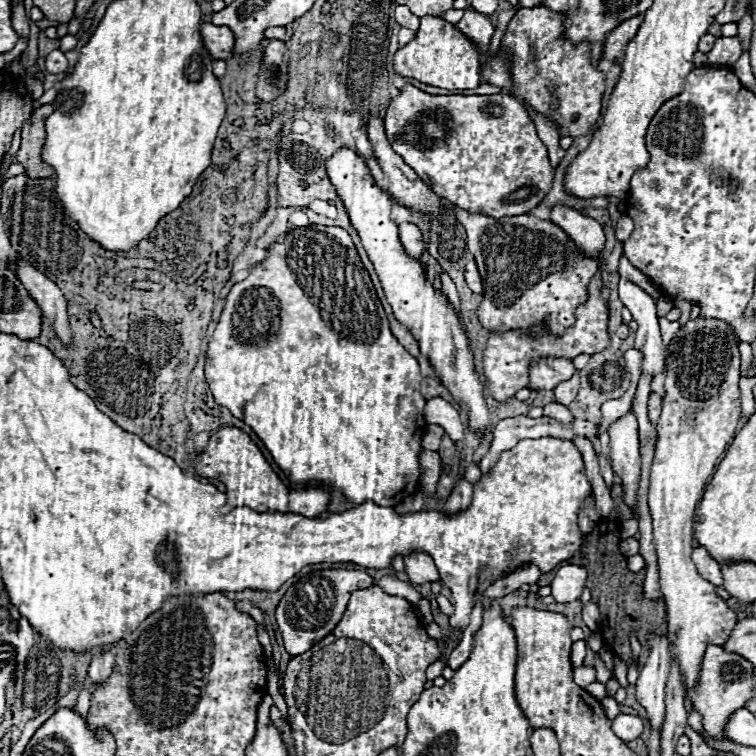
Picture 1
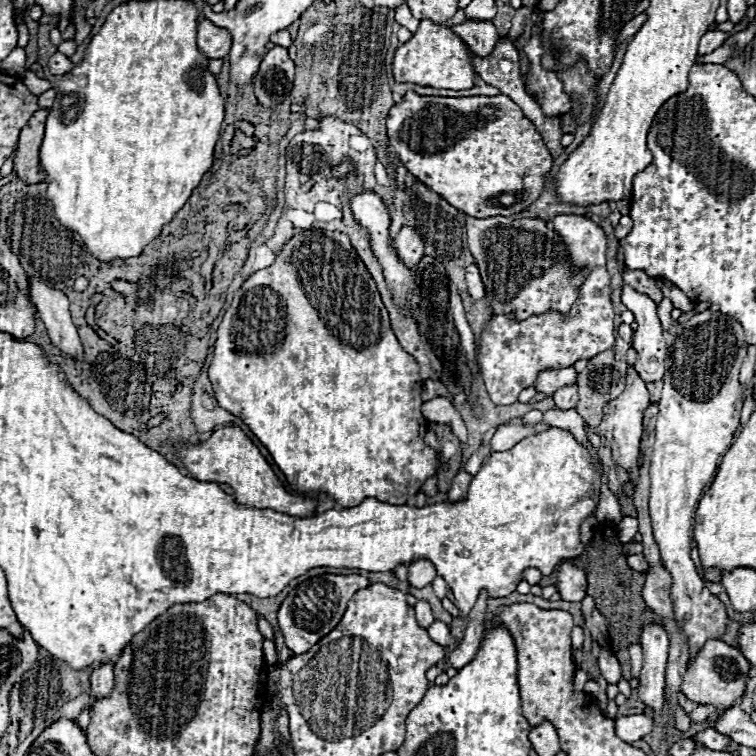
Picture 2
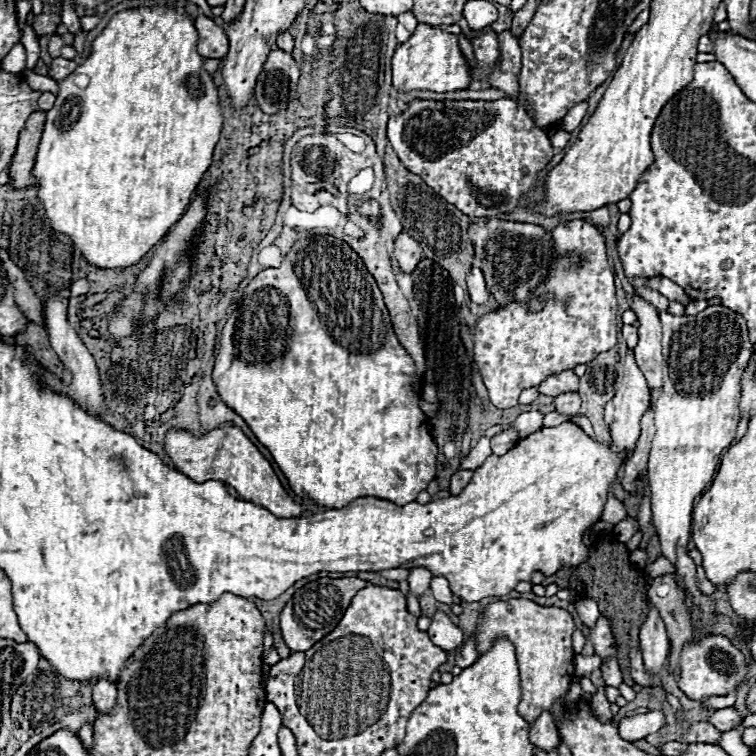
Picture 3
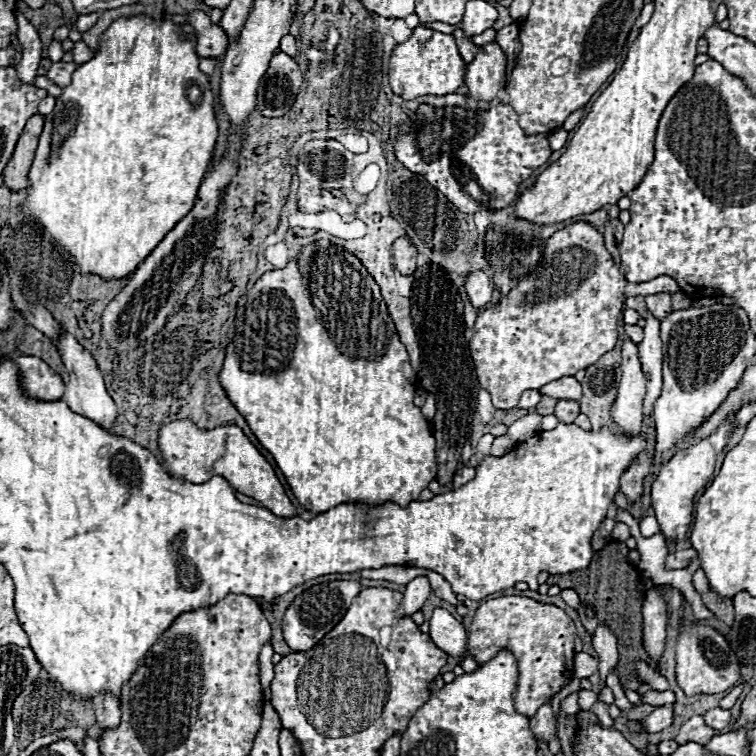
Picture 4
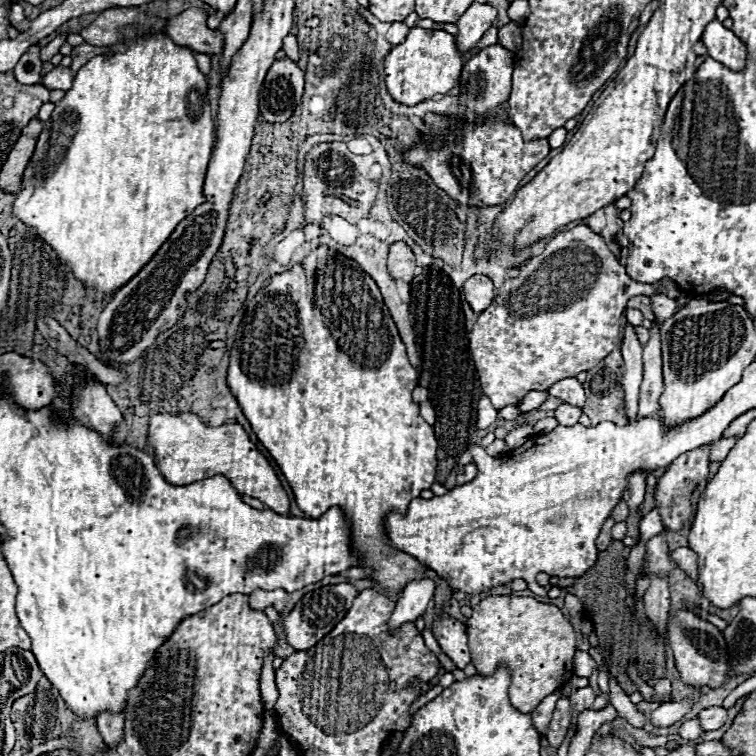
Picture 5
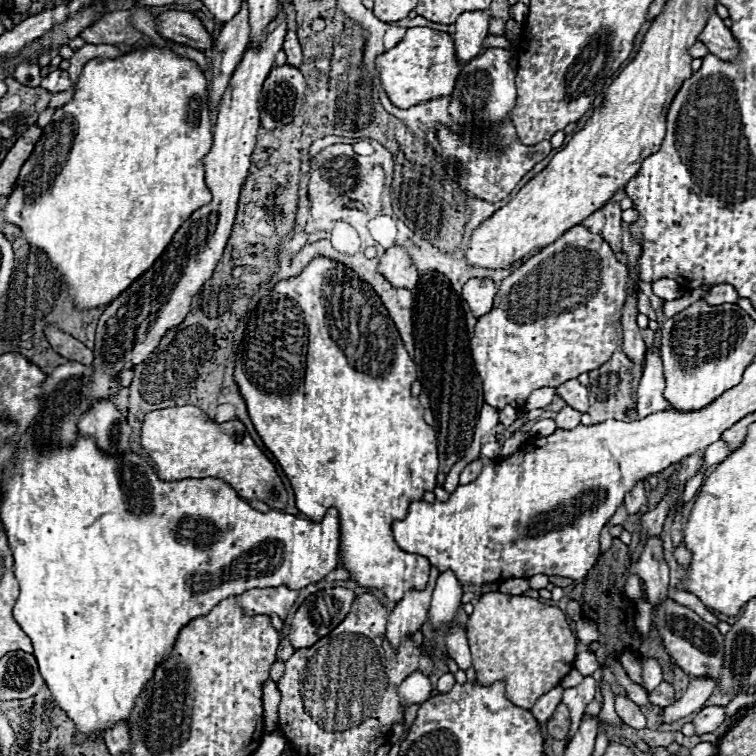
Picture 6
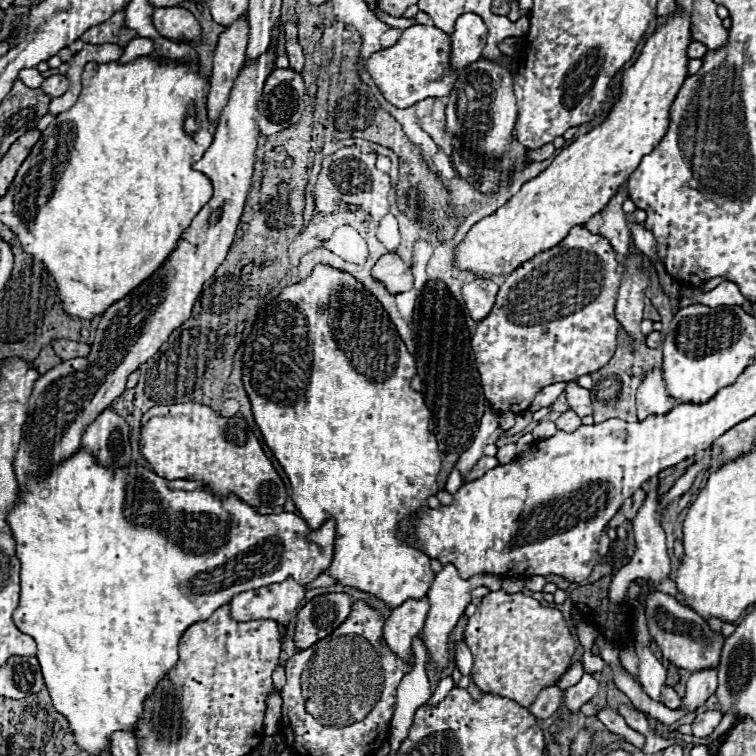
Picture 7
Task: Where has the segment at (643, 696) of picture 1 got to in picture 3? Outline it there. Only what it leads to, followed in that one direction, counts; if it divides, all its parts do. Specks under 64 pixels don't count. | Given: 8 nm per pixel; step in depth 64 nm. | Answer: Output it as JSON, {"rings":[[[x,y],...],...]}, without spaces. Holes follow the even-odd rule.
{"rings":[[[654,608],[654,632],[640,632],[640,650],[644,656],[646,668],[652,674],[658,674],[668,654],[668,636],[656,608]]]}

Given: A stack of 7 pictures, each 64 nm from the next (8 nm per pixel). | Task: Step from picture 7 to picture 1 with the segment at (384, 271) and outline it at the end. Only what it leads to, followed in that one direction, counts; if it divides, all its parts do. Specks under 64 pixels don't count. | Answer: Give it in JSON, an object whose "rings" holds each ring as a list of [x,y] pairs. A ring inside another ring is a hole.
{"rings":[[[404,222],[404,224],[400,224],[398,226],[398,236],[400,236],[400,244],[402,244],[402,248],[404,248],[404,252],[410,256],[410,258],[414,258],[414,260],[420,260],[420,256],[422,256],[422,252],[424,252],[424,236],[422,236],[422,232],[414,226],[414,224],[410,224],[410,222]]]}

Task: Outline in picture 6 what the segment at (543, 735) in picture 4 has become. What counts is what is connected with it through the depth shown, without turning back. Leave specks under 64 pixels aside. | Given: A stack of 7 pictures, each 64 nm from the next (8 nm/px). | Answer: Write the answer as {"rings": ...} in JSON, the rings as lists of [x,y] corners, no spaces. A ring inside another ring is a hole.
{"rings":[[[556,686],[556,688],[552,688],[552,690],[546,692],[546,694],[542,694],[542,696],[536,700],[536,704],[530,708],[530,712],[534,714],[534,718],[536,718],[538,722],[548,722],[548,720],[550,720],[550,716],[552,716],[554,710],[556,710],[556,706],[562,702],[562,692],[564,692],[564,688],[562,688],[562,686]]]}

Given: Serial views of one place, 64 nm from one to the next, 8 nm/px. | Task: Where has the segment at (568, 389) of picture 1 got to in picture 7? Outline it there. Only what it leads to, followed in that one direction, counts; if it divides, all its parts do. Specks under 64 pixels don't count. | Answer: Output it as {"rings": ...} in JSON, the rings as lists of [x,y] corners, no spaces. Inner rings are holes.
{"rings":[[[572,410],[564,412],[564,414],[562,414],[554,424],[558,426],[558,430],[562,430],[562,432],[570,432],[570,434],[572,434],[576,428],[580,428],[580,426],[582,426],[580,418],[578,418]]]}

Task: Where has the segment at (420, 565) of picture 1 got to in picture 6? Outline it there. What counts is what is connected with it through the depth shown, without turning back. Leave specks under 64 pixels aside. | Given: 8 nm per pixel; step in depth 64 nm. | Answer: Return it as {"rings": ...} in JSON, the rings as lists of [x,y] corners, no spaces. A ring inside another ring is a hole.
{"rings":[[[432,566],[428,586],[420,592],[416,592],[416,590],[408,592],[396,604],[396,608],[390,612],[388,624],[386,624],[386,638],[394,648],[400,648],[408,636],[416,634],[422,628],[426,614],[428,614],[428,608],[430,608],[430,596],[434,590],[434,580],[438,574],[440,574],[440,570],[436,566]]]}

